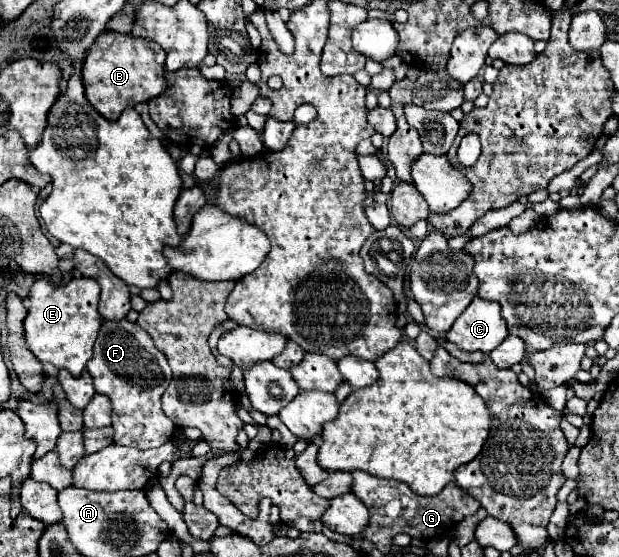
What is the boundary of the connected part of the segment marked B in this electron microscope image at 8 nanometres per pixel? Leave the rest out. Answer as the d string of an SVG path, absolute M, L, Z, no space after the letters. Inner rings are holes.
M103 31L87 51L83 85L89 103L105 119L117 119L125 107L153 99L165 91L165 51L149 39Z

